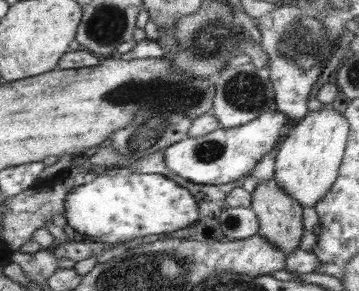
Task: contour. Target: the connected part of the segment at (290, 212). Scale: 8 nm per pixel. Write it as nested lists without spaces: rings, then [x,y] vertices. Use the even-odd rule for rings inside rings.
[[[274,177],[256,186],[256,190],[251,193],[250,208],[258,216],[258,224],[260,224],[258,235],[265,237],[266,241],[276,245],[284,252],[284,255],[299,249],[298,241],[300,241],[302,233],[304,233],[304,227],[302,227],[302,207],[300,207],[298,200],[292,198],[290,194],[286,194],[278,186],[278,182],[274,180]]]

